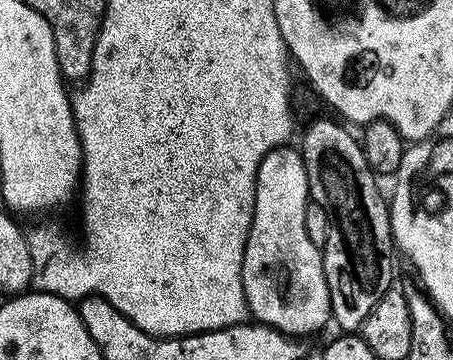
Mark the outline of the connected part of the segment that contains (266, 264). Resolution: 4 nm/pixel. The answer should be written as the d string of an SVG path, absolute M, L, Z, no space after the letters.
M284 145L273 149L261 161L257 169L253 221L245 245L243 258L243 288L247 298L248 312L258 322L275 327L287 335L308 337L332 322L329 285L325 281L323 253L320 244L309 241L305 229L305 209L309 202L307 170L303 164L302 150Z

